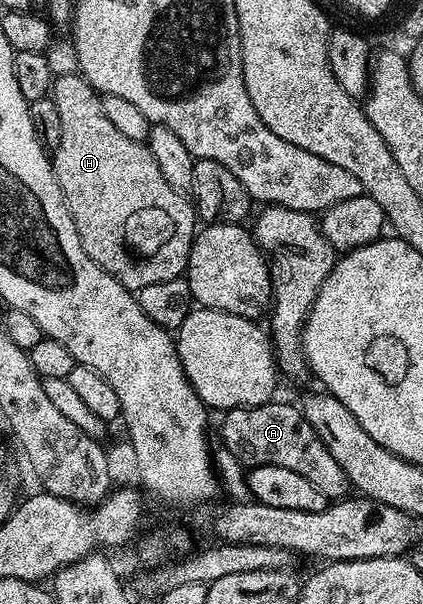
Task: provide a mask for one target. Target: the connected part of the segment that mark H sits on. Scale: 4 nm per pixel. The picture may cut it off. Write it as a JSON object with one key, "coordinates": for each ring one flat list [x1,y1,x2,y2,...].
{"coordinates":[[79,73,54,78,49,96,61,119,61,143,53,150,55,178,69,207,69,215,73,215,77,235,81,235,81,247,85,247,89,259,132,291,184,276,197,232,194,204,180,190,165,183,157,159,153,159,144,142,125,139,125,135,109,123,103,110,103,97]]}

